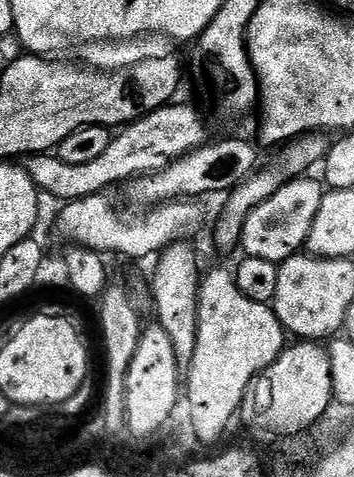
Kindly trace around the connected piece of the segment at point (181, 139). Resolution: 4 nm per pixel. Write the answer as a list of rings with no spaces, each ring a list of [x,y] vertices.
[[[171,102],[125,125],[119,131],[122,133],[119,136],[117,133],[111,139],[108,150],[104,150],[104,154],[100,154],[100,158],[95,158],[93,162],[69,164],[57,154],[34,154],[25,161],[26,173],[43,193],[51,192],[58,202],[69,202],[105,193],[110,190],[106,188],[113,184],[125,185],[136,176],[160,172],[181,156],[201,148],[208,140],[205,118],[192,105],[178,103]]]

